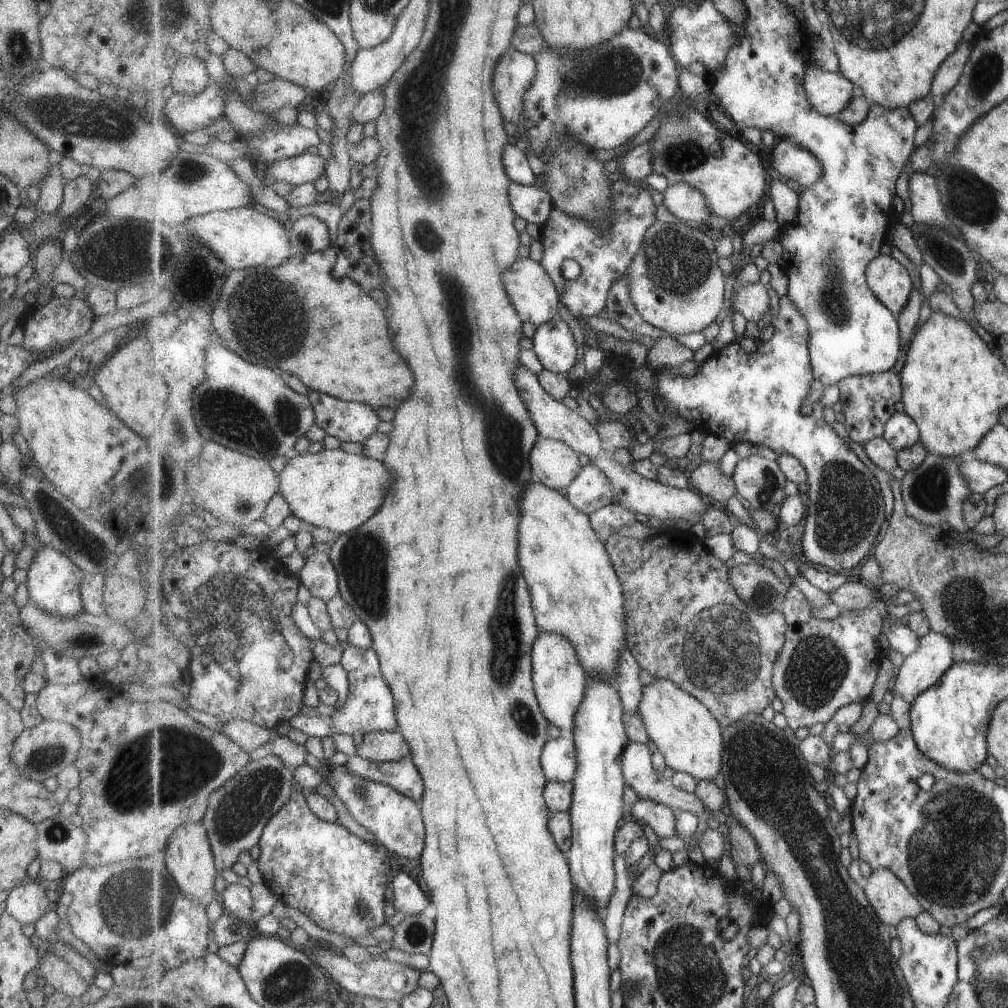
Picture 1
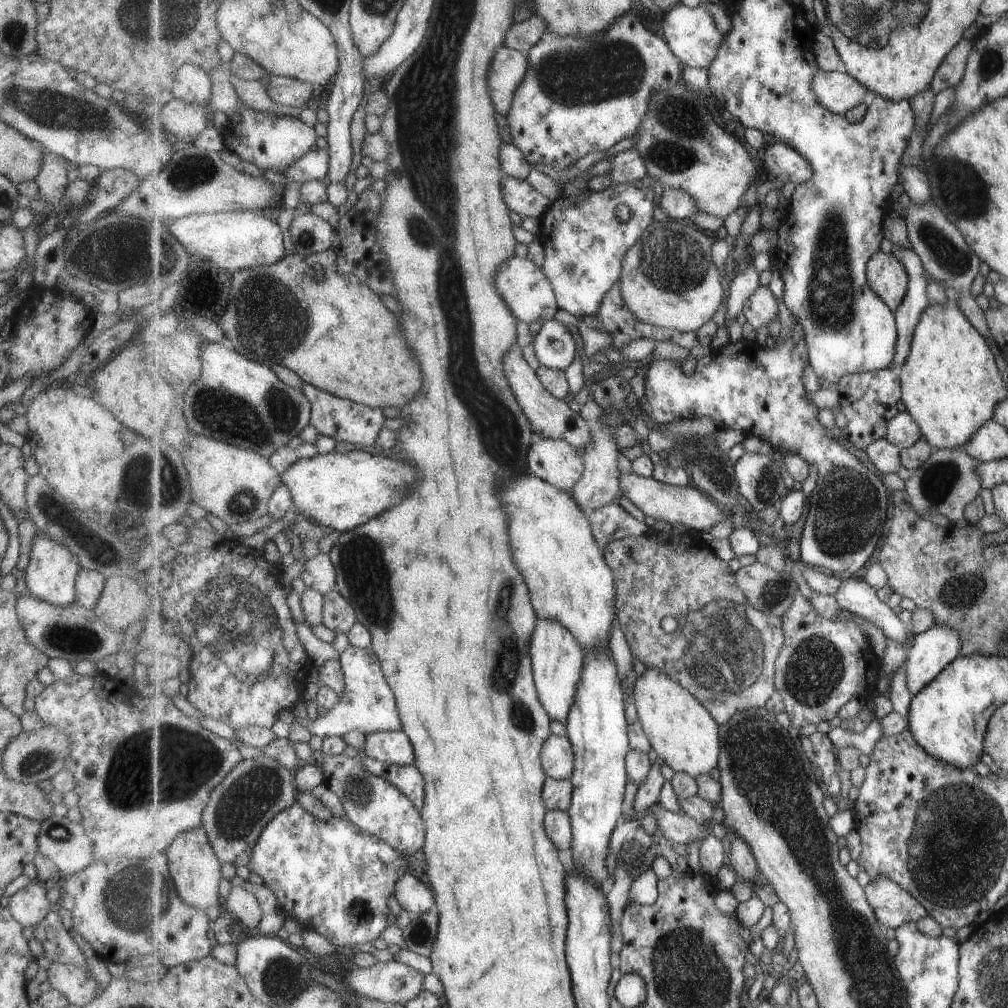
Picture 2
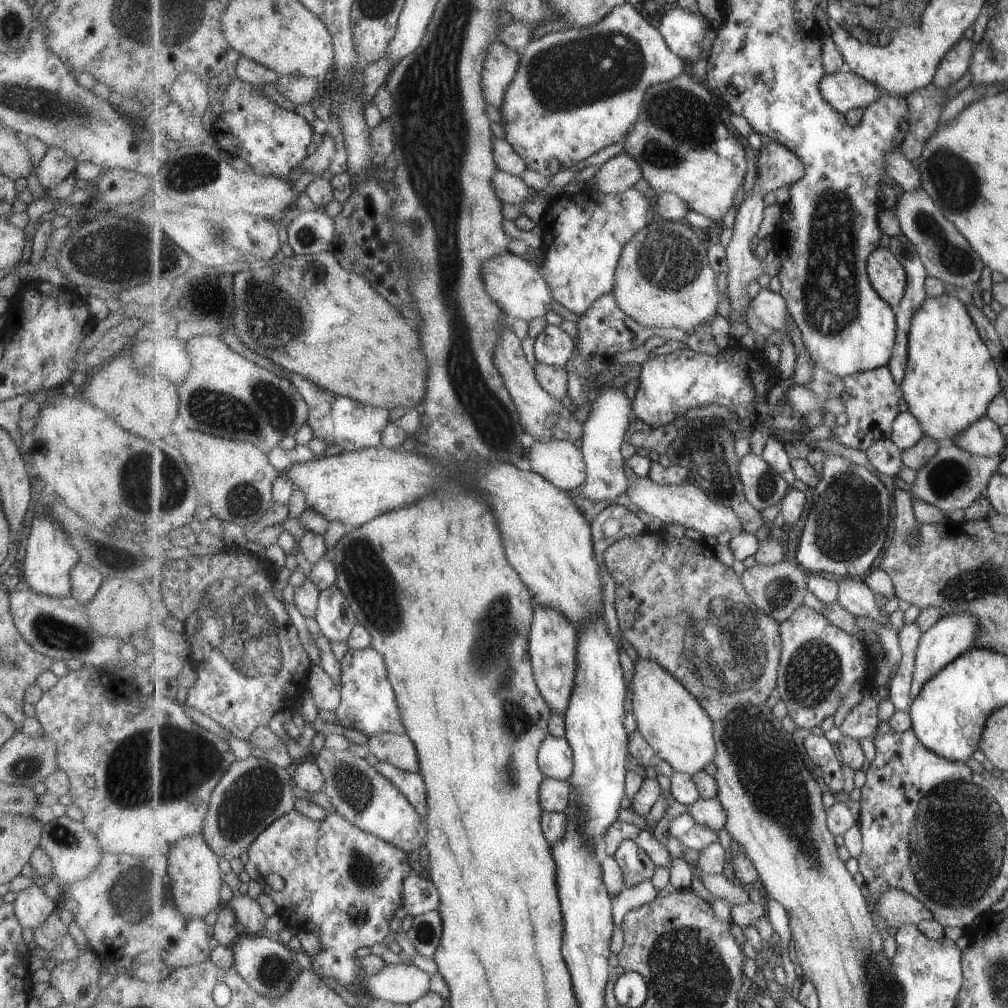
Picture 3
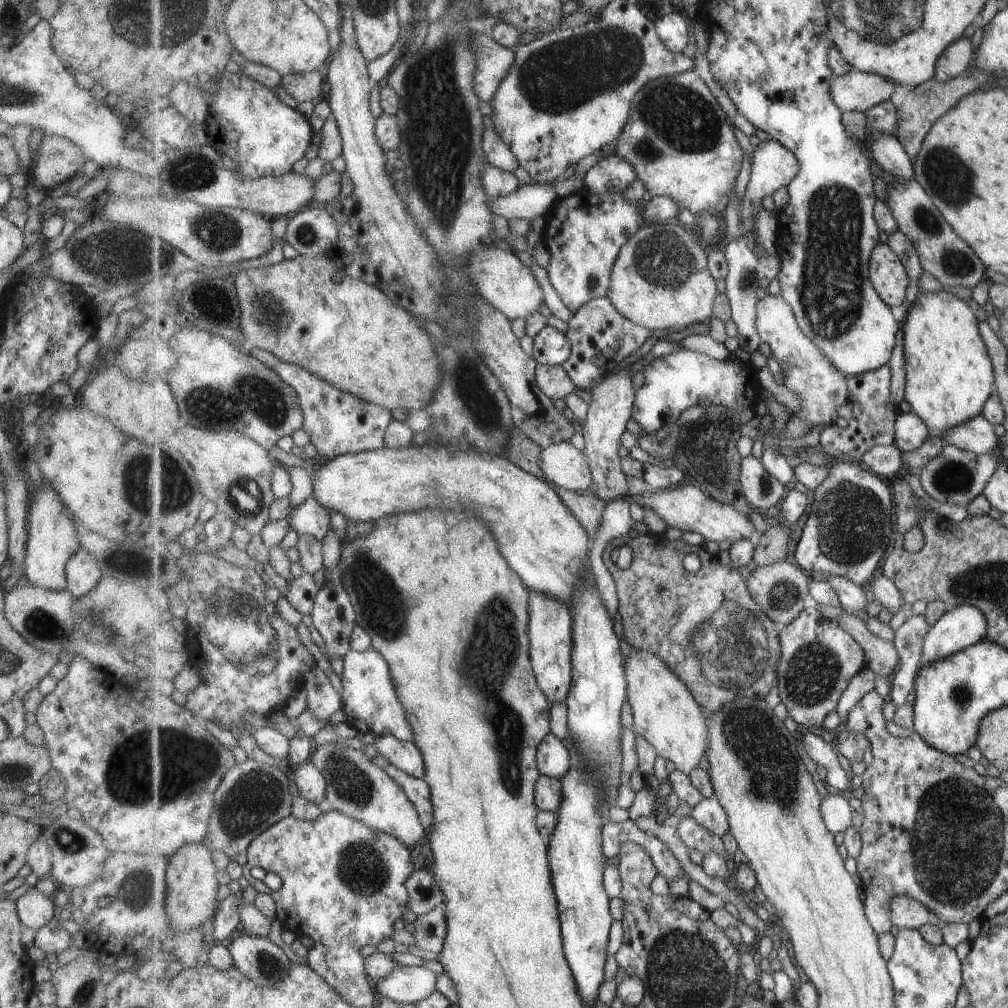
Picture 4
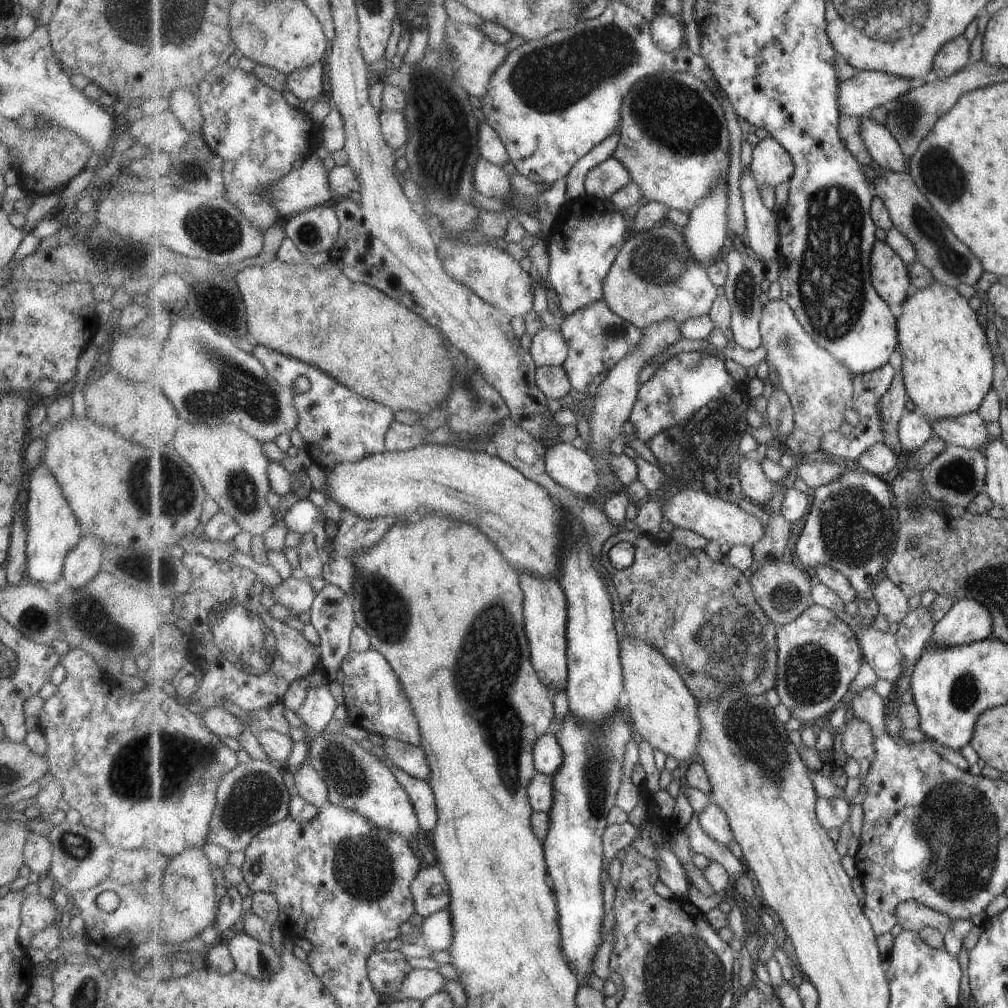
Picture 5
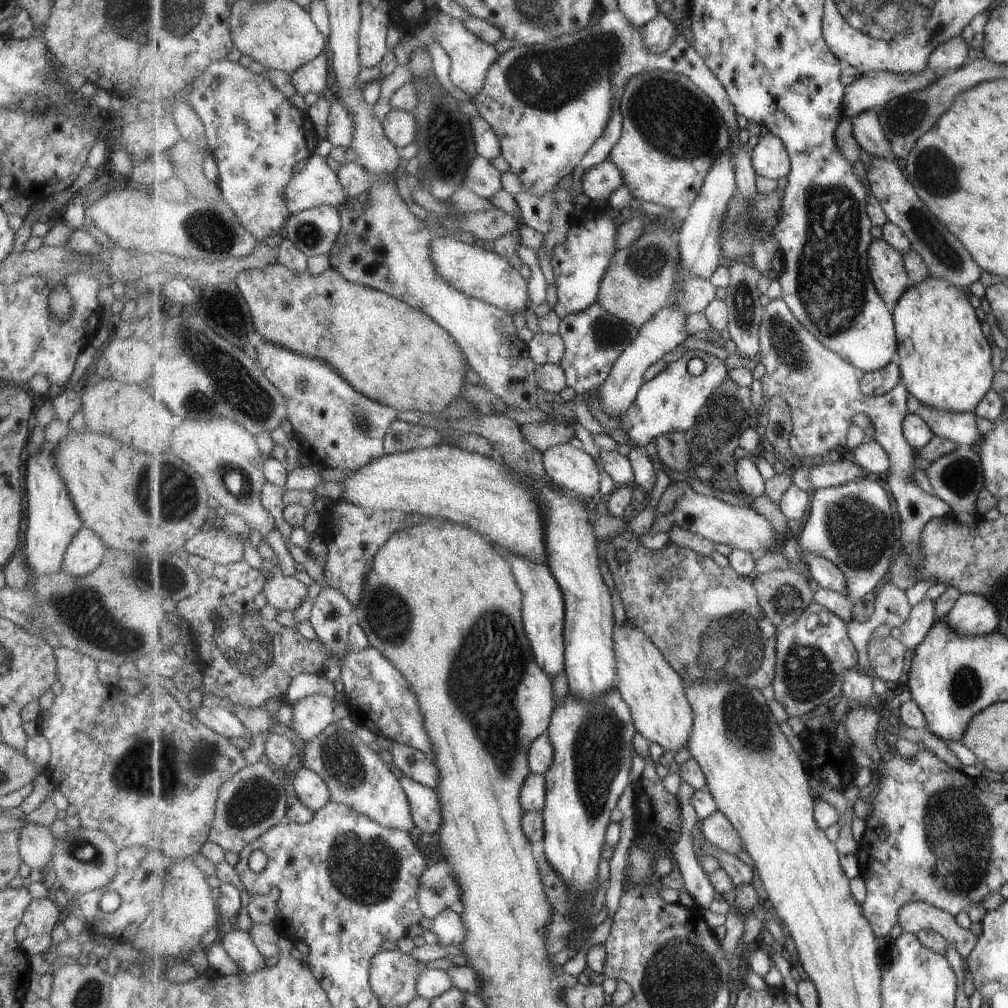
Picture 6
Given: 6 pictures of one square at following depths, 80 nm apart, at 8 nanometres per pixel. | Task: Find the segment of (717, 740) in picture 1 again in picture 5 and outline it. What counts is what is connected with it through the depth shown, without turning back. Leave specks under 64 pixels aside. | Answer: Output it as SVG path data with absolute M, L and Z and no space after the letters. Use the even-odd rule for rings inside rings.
M624 635L620 640L620 654L624 668L624 694L625 702L630 710L631 721L634 730L648 740L656 749L661 749L667 756L673 756L679 762L679 768L687 772L693 762L687 762L687 768L683 762L689 760L695 753L698 754L702 722L699 718L698 699L691 692L683 680L682 674L667 660L667 657L647 641Z

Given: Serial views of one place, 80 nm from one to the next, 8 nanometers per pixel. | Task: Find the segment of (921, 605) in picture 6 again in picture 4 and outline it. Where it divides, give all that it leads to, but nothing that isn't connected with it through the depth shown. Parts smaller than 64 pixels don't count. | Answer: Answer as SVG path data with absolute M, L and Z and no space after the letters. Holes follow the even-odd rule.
M910 614L905 622L896 630L894 643L900 654L900 663L897 672L891 678L891 692L888 700L898 707L907 702L907 696L911 694L916 688L918 680L918 672L922 666L922 654L924 651L924 644L926 636L930 633L931 624L924 614L913 615Z

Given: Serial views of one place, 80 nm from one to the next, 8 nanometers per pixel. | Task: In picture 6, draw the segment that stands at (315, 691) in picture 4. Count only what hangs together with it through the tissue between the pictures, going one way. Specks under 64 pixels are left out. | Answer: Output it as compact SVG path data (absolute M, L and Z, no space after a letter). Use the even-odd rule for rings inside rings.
M311 695L292 704L294 719L289 728L295 732L299 743L319 736L335 721L335 705L335 700L325 695Z

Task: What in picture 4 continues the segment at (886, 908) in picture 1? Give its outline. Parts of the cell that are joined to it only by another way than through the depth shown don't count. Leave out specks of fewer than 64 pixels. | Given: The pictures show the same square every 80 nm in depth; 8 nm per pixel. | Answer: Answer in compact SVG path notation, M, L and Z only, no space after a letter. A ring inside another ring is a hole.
M896 896L891 903L892 923L900 929L920 929L923 925L942 926L942 919L922 902L910 896Z

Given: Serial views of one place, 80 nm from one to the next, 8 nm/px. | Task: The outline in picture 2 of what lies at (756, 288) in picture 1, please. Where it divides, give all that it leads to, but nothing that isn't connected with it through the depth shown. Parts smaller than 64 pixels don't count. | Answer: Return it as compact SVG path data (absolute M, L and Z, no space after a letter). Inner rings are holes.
M759 286L743 306L747 321L756 330L761 326L769 326L779 314L779 300L771 292L771 288Z

